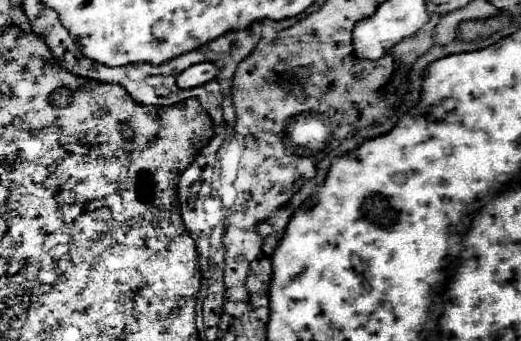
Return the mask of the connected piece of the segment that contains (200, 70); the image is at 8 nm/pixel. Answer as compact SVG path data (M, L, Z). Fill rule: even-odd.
M197 63L197 65L181 71L177 75L177 83L181 89L191 89L191 87L199 87L199 85L213 81L217 73L219 73L219 69L213 63Z

